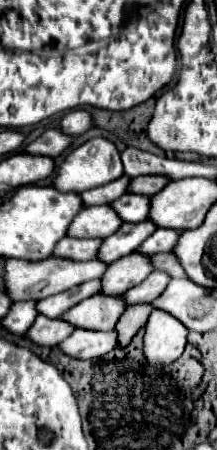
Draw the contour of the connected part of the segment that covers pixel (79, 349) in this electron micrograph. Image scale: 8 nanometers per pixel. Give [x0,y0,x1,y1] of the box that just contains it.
[59,329,117,359]

